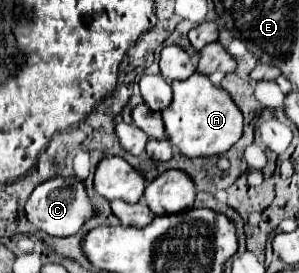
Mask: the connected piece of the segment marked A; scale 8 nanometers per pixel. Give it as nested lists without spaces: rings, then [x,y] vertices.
[[[197,72],[189,80],[173,84],[173,104],[163,110],[163,124],[169,142],[187,158],[225,154],[243,134],[243,114],[231,96]]]

